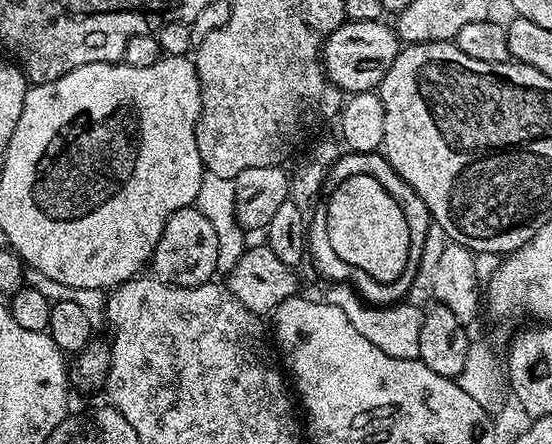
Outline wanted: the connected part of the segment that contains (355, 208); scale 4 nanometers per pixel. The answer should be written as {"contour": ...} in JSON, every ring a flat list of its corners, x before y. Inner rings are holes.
{"contour":[[355,174,330,190,335,197,335,201,331,201,331,241,335,241,335,249,339,249,347,261,371,269,375,277,395,277,395,273,403,269,403,257,407,257,407,229,403,229,399,209,395,209,391,197,379,189,380,185,368,174]]}

